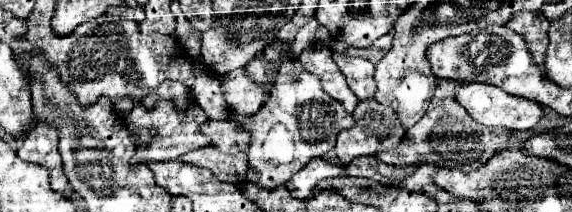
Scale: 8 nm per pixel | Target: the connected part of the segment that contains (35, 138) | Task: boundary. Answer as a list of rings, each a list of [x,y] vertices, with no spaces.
[[[36,121],[30,127],[30,131],[22,137],[18,157],[46,167],[50,173],[52,189],[58,193],[66,191],[68,179],[62,171],[62,159],[58,151],[58,129],[54,125]]]

